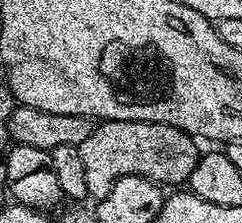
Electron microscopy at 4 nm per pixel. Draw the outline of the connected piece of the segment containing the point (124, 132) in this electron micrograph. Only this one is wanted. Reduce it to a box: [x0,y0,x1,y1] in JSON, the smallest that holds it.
[80,121,202,200]

